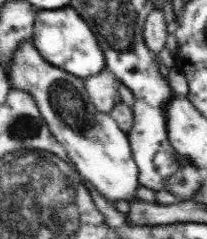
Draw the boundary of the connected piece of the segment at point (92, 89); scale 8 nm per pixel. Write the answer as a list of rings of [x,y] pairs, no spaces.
[[[105,66],[100,73],[84,80],[90,102],[100,113],[110,113],[119,102],[116,76]]]

